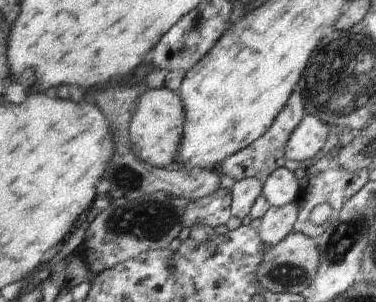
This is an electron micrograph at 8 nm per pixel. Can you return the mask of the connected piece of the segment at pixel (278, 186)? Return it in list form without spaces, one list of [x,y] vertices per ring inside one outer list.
[[[286,167],[275,170],[263,182],[262,196],[272,207],[281,207],[297,200],[299,184],[294,175]]]

